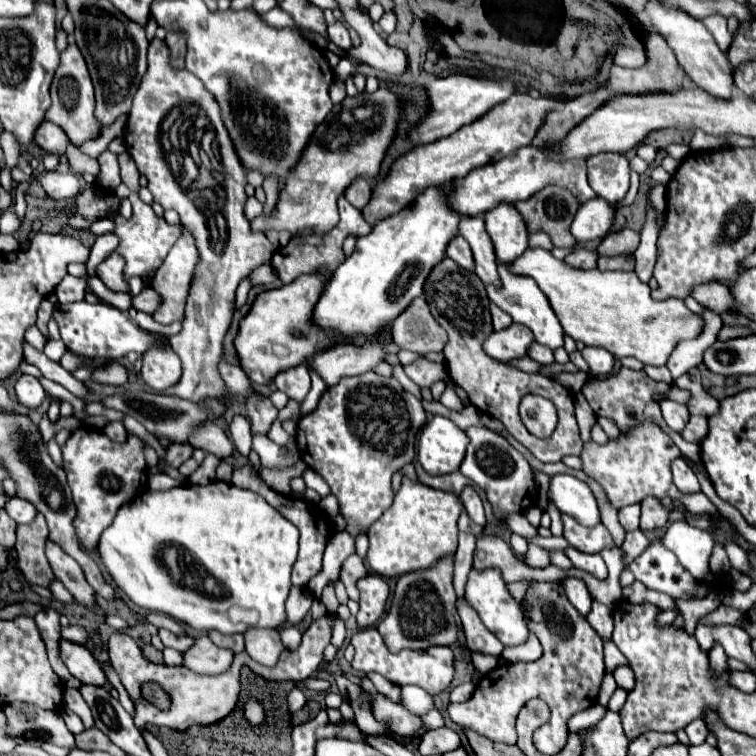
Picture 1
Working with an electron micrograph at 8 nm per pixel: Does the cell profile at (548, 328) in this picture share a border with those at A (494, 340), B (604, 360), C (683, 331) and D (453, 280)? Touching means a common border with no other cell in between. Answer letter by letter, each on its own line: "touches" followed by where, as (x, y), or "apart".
A: touches (526, 327)
B: apart
C: touches (542, 292)
D: touches (488, 295)

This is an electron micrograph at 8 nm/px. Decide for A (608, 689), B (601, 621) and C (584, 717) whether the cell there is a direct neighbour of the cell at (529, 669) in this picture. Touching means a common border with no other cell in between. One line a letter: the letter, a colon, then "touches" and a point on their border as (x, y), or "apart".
A: touches (600, 685)
B: touches (593, 628)
C: touches (574, 713)

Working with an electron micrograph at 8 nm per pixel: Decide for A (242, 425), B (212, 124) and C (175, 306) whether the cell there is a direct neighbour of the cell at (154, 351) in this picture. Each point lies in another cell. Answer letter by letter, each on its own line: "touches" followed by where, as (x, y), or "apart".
A: apart
B: touches (181, 368)
C: apart

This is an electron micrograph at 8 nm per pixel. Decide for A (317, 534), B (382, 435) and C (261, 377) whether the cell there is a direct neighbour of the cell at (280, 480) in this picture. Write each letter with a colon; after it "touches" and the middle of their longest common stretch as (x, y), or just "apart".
A: touches (272, 487)
B: touches (304, 463)
C: apart

